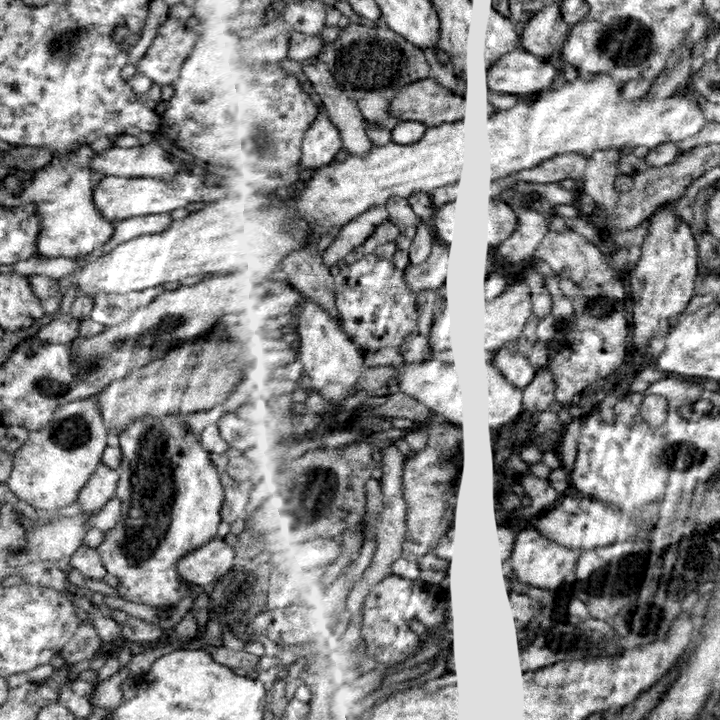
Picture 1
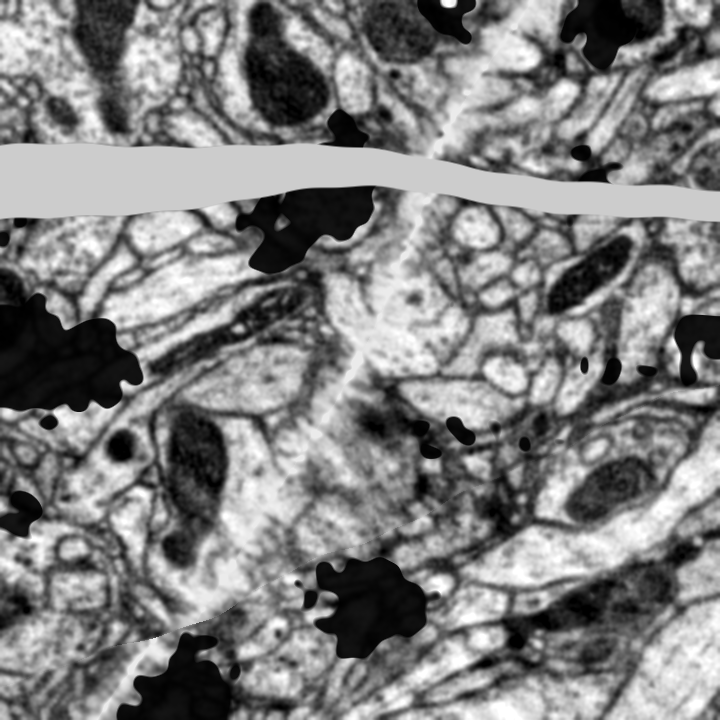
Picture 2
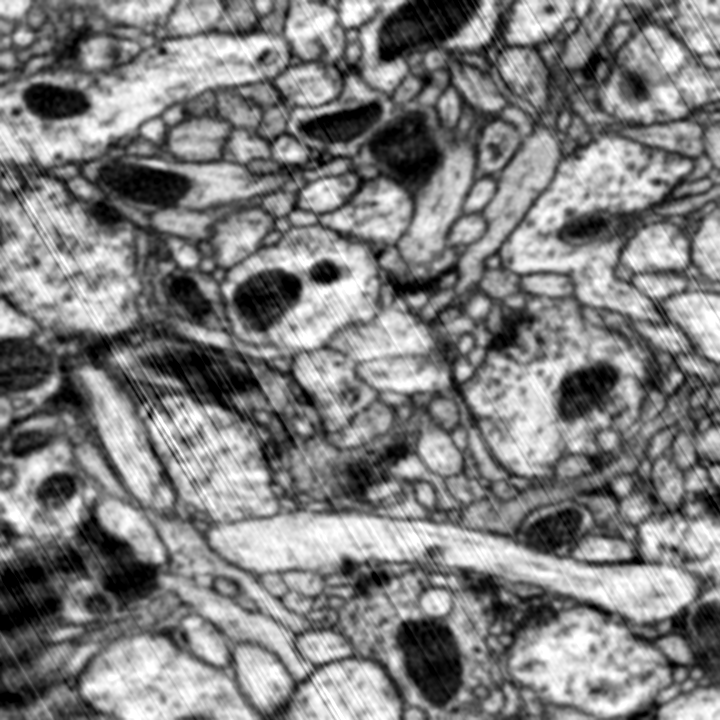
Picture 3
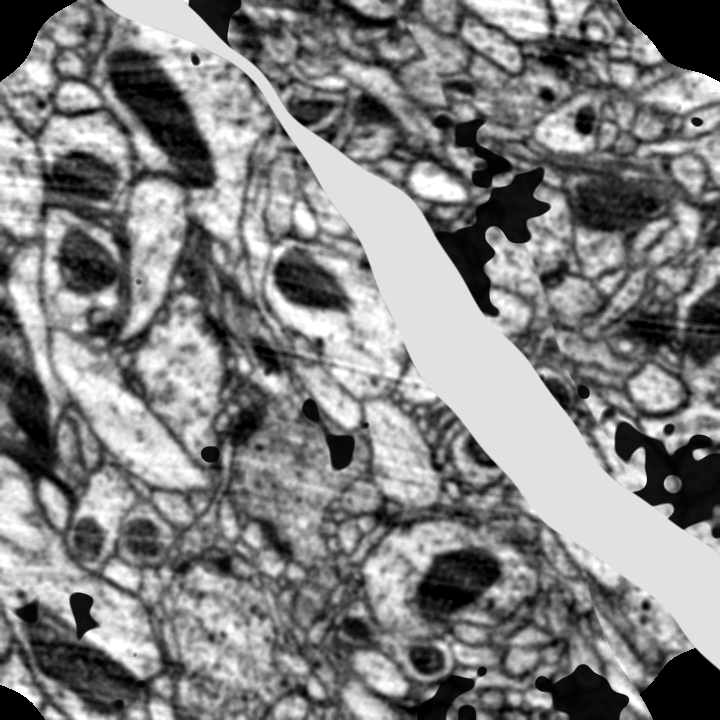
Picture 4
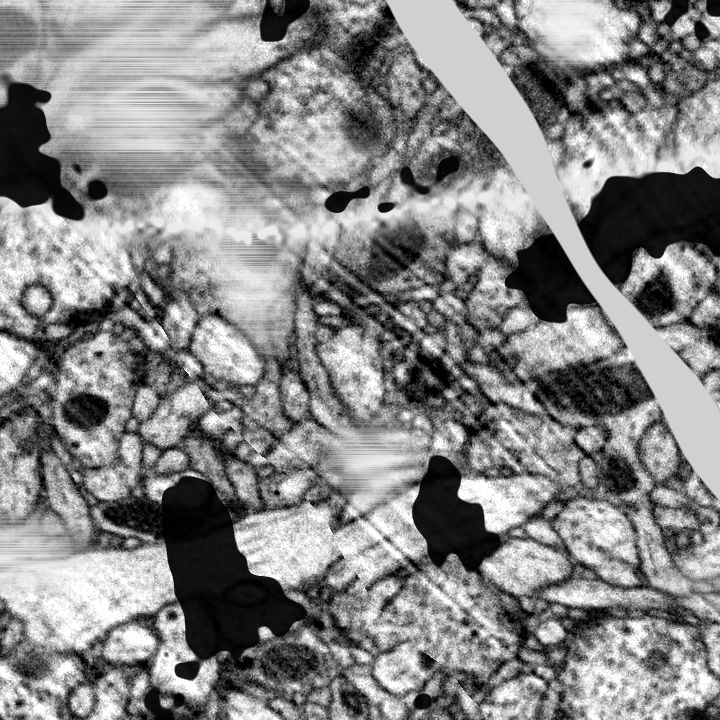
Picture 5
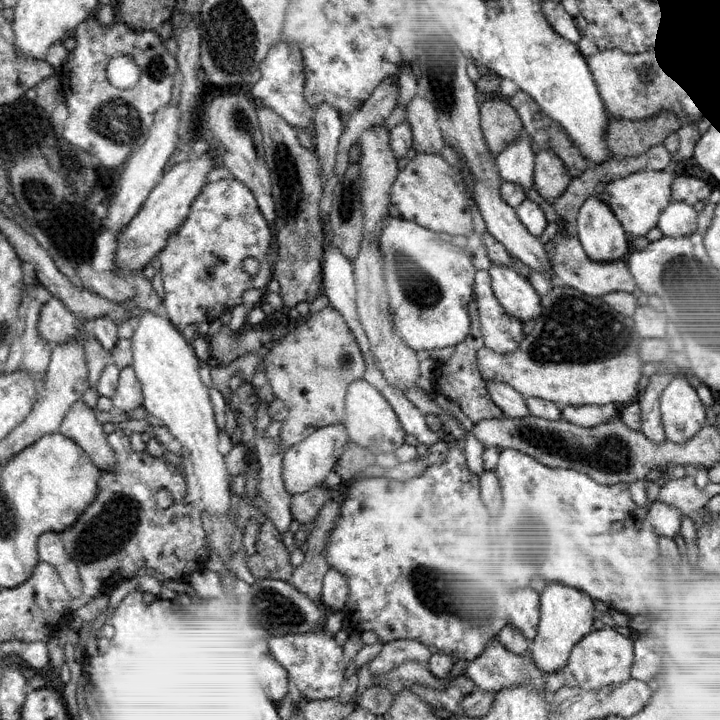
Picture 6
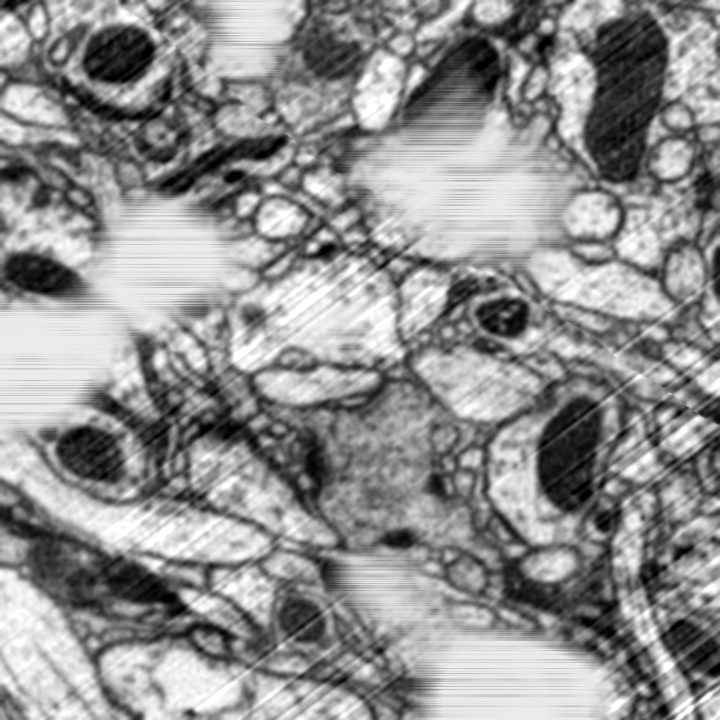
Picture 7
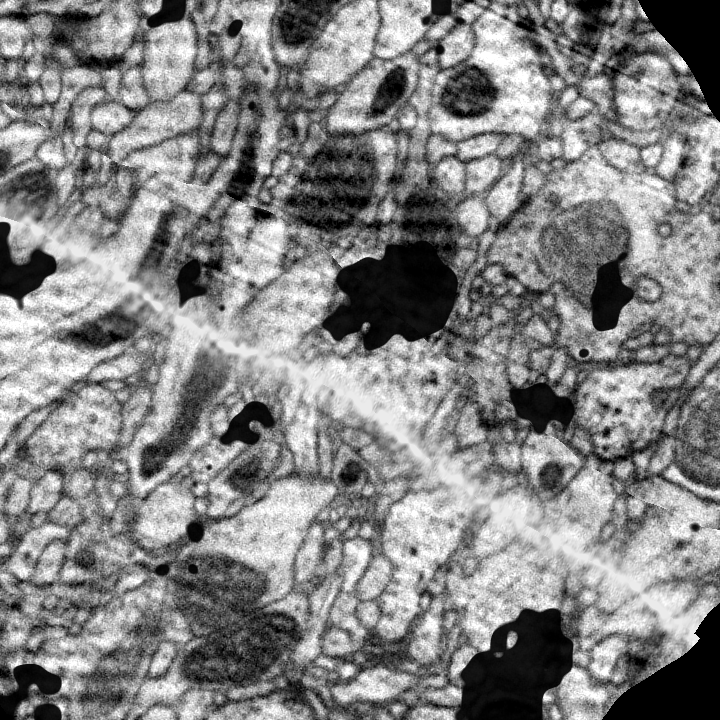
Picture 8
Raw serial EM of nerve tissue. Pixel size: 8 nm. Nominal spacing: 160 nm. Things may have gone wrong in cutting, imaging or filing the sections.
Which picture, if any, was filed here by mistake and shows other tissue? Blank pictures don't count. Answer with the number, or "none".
8

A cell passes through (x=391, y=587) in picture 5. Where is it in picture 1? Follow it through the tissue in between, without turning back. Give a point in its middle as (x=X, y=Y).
(x=321, y=143)

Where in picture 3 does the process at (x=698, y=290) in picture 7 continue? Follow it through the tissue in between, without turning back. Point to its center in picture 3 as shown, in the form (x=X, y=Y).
(x=717, y=249)

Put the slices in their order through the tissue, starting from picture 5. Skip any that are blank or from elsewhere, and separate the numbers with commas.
5, 1, 2, 7, 4, 3, 6

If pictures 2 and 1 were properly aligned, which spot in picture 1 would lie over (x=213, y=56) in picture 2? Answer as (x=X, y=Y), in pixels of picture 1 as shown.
(x=175, y=93)

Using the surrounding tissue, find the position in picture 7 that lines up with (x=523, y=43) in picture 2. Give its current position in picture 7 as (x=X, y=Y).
(x=195, y=50)

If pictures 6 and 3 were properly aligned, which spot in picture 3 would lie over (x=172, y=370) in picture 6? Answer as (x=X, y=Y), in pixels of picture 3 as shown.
(x=302, y=539)

